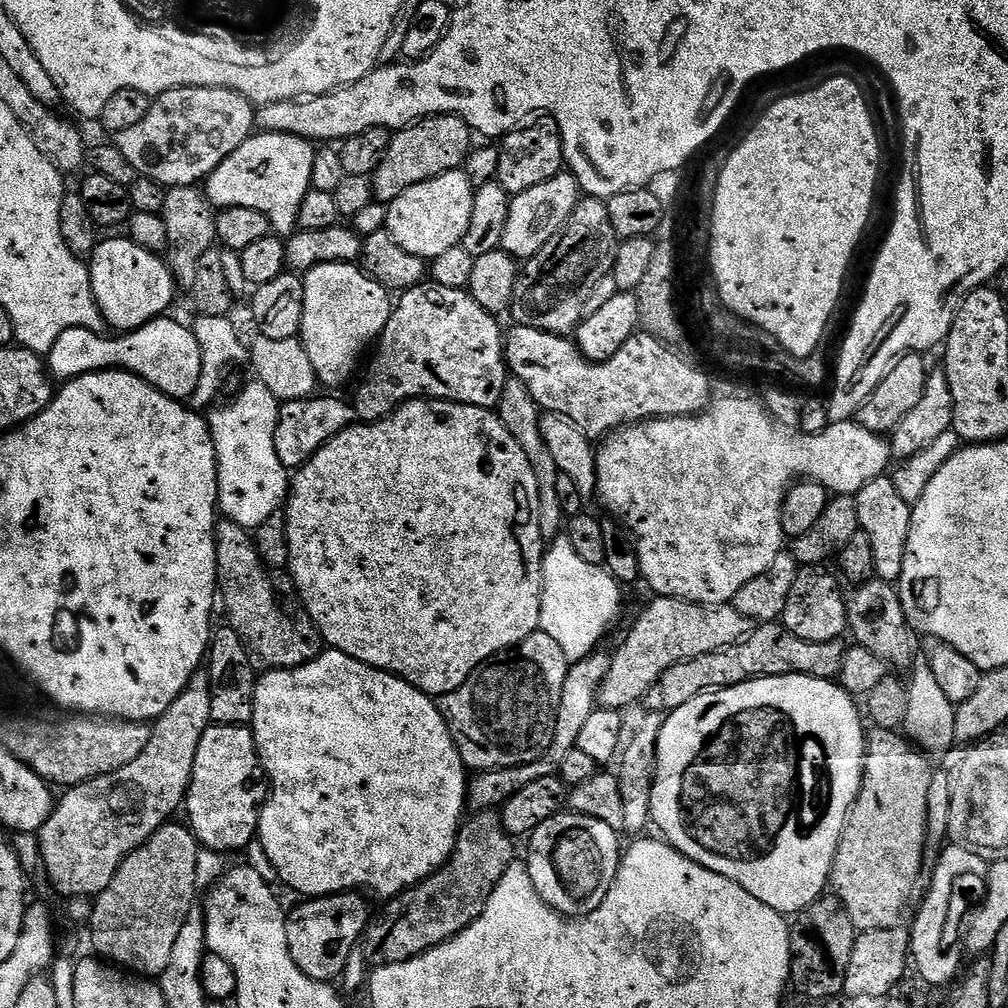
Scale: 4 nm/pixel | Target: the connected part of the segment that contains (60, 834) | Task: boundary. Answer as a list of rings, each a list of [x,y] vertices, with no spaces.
[[[197,670],[190,682],[174,698],[174,702],[155,721],[150,742],[130,766],[122,766],[122,770],[114,770],[114,774],[99,776],[93,780],[82,782],[78,786],[67,789],[64,796],[55,801],[52,813],[47,822],[40,827],[40,863],[42,871],[48,875],[52,888],[63,898],[95,898],[110,886],[114,874],[118,874],[118,866],[131,852],[138,850],[164,824],[173,819],[176,811],[181,811],[185,803],[190,778],[194,770],[194,754],[198,754],[198,742],[202,742],[202,734],[212,724],[210,714],[210,678],[207,671]]]

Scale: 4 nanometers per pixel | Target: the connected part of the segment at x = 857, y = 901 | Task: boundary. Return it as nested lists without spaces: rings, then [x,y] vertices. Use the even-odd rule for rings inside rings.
[[[873,727],[867,737],[862,786],[858,798],[852,803],[852,809],[848,811],[830,877],[831,891],[842,902],[846,914],[850,914],[850,922],[854,922],[857,933],[897,927],[901,923],[900,915],[907,910],[920,884],[924,847],[930,844],[926,798],[930,795],[934,768],[928,765],[927,759],[929,757],[913,747],[899,731]]]

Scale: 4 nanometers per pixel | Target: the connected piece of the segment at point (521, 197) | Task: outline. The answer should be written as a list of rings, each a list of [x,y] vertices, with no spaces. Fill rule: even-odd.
[[[561,172],[524,193],[513,195],[501,249],[517,260],[533,258],[556,232],[562,230],[563,224],[579,204],[581,194],[582,191],[573,175]]]

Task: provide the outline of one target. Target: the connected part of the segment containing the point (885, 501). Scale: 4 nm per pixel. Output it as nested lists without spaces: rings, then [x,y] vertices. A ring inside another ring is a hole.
[[[885,474],[866,482],[866,486],[855,493],[854,507],[858,512],[860,531],[866,534],[866,538],[870,538],[870,547],[874,550],[875,579],[899,581],[906,542],[910,538],[912,505],[907,504],[898,494],[898,486],[894,486],[891,475]]]

